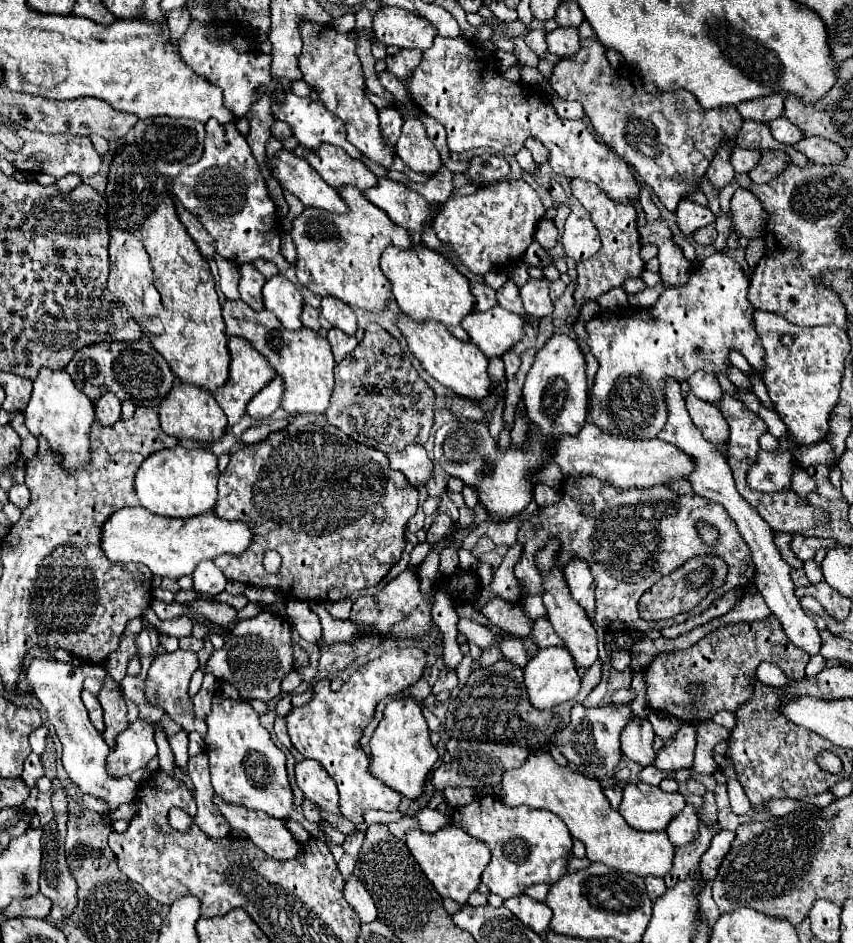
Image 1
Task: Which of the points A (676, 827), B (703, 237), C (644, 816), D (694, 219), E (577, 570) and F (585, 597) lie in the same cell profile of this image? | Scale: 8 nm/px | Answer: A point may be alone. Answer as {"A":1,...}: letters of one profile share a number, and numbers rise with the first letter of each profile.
{"A":1,"B":2,"C":3,"D":4,"E":5,"F":5}

